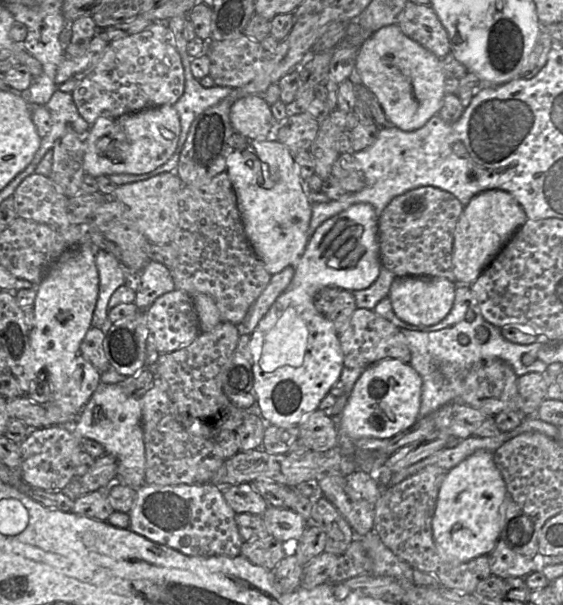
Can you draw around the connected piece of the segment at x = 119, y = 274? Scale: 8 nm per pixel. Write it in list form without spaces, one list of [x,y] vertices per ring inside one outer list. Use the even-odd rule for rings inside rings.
[[[96,249],[95,262],[99,276],[99,294],[92,316],[92,327],[100,328],[108,318],[108,303],[114,291],[125,285],[126,273],[112,254]]]

